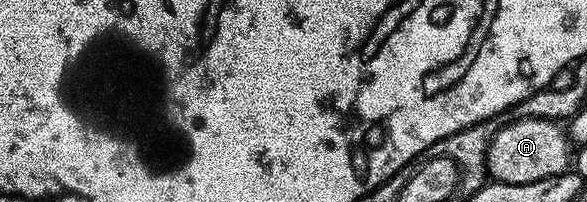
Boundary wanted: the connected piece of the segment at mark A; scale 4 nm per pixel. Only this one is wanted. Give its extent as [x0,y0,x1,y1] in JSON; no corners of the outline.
[485,117,571,184]

